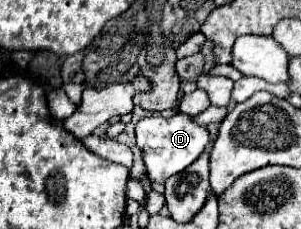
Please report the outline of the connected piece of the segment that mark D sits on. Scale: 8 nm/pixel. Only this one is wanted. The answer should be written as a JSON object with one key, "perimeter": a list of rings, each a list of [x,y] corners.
{"perimeter":[[[181,112],[171,118],[163,118],[163,116],[143,118],[137,124],[135,132],[137,132],[137,146],[141,148],[143,160],[147,166],[147,178],[151,182],[159,182],[159,184],[165,184],[165,180],[169,176],[181,172],[189,164],[193,164],[209,144],[207,128],[195,124],[191,120],[191,116],[181,114]]]}

